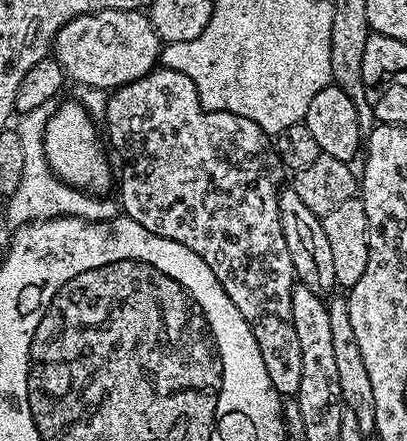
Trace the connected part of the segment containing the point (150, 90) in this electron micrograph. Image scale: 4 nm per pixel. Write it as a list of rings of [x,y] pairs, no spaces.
[[[157,67],[157,68],[154,68],[154,69],[152,69],[152,70],[150,70],[150,72],[149,72],[149,73],[148,73],[148,74],[147,74],[147,75],[146,75],[146,76],[144,76],[144,77],[143,77],[143,78],[142,78],[142,79],[138,79],[138,80],[137,80],[137,81],[131,81],[131,82],[130,82],[130,83],[126,83],[126,84],[125,84],[125,85],[121,85],[121,86],[120,86],[120,88],[118,88],[118,89],[113,89],[113,90],[111,90],[111,93],[110,93],[110,96],[109,96],[109,97],[108,97],[108,105],[107,105],[107,107],[105,107],[105,108],[104,108],[104,112],[103,112],[103,114],[102,114],[102,120],[104,120],[104,121],[105,121],[105,123],[106,123],[106,124],[108,124],[108,137],[109,137],[109,138],[108,138],[108,137],[107,137],[107,140],[108,140],[108,141],[109,141],[109,142],[110,142],[110,145],[111,145],[111,141],[110,141],[110,140],[112,140],[112,145],[113,145],[113,147],[114,147],[114,148],[116,148],[116,149],[117,149],[117,151],[118,151],[118,152],[120,152],[120,153],[121,153],[121,155],[122,155],[122,156],[124,156],[124,157],[125,157],[125,161],[124,161],[124,170],[122,170],[122,171],[121,171],[121,173],[120,173],[120,170],[119,170],[119,173],[118,173],[118,189],[119,189],[119,185],[120,185],[120,197],[119,197],[119,196],[118,196],[118,205],[119,205],[119,208],[120,208],[120,209],[121,209],[121,210],[122,210],[122,213],[123,213],[123,216],[125,216],[125,217],[129,217],[129,218],[130,218],[130,219],[134,219],[134,220],[135,220],[135,221],[137,221],[137,222],[138,222],[138,223],[142,223],[142,227],[146,227],[146,231],[150,231],[150,232],[151,232],[151,233],[153,233],[153,234],[154,234],[154,235],[158,235],[158,236],[159,236],[159,237],[165,237],[165,238],[166,238],[166,239],[170,239],[170,240],[171,240],[171,241],[173,241],[173,242],[174,242],[174,243],[182,243],[182,247],[190,247],[190,251],[194,251],[194,252],[195,252],[195,253],[196,253],[196,254],[198,254],[198,256],[200,256],[200,257],[201,257],[201,259],[203,259],[203,260],[204,260],[204,262],[205,262],[205,263],[206,263],[206,267],[210,267],[210,271],[214,271],[214,275],[215,275],[215,276],[216,276],[216,278],[217,278],[217,279],[218,279],[218,283],[222,283],[222,287],[223,287],[223,288],[224,288],[224,290],[225,290],[225,291],[226,291],[226,295],[230,295],[230,299],[231,299],[231,300],[232,300],[232,302],[233,302],[233,303],[234,303],[234,307],[238,307],[238,311],[242,311],[242,319],[246,319],[246,323],[247,323],[247,324],[248,324],[248,326],[249,326],[249,327],[250,327],[250,331],[254,331],[254,339],[255,339],[255,340],[256,340],[256,342],[257,342],[257,343],[258,343],[258,351],[262,351],[262,363],[266,363],[266,375],[270,375],[270,383],[271,383],[271,384],[272,384],[272,385],[273,385],[273,386],[274,386],[274,388],[275,388],[275,389],[276,389],[276,390],[277,390],[277,391],[279,391],[279,392],[280,392],[280,393],[281,393],[281,394],[282,394],[282,395],[283,395],[283,396],[284,396],[284,397],[285,397],[285,398],[288,398],[288,399],[292,399],[292,398],[295,398],[295,396],[296,396],[296,392],[297,392],[297,391],[298,391],[298,387],[302,387],[302,347],[301,347],[301,345],[300,345],[300,344],[298,344],[298,331],[294,331],[294,310],[293,310],[293,308],[292,308],[292,307],[291,307],[291,303],[292,303],[292,290],[293,290],[293,288],[294,288],[294,286],[295,286],[295,285],[296,285],[296,284],[297,284],[297,280],[296,280],[296,272],[295,272],[295,271],[294,271],[294,263],[293,263],[293,262],[292,262],[292,260],[291,260],[291,259],[290,259],[290,251],[286,251],[286,235],[282,235],[282,223],[281,223],[281,222],[280,222],[280,212],[279,212],[279,211],[278,211],[278,203],[279,203],[279,202],[280,202],[280,195],[279,195],[279,192],[278,192],[278,190],[279,190],[279,189],[280,189],[280,188],[281,188],[281,185],[282,185],[282,182],[280,182],[280,180],[282,180],[282,179],[283,179],[283,177],[284,177],[284,176],[286,176],[286,170],[285,170],[285,168],[284,168],[284,166],[283,166],[283,165],[281,165],[281,163],[280,163],[280,157],[279,157],[279,155],[277,155],[277,154],[276,154],[276,147],[275,147],[275,144],[274,144],[274,141],[273,141],[273,138],[272,138],[272,137],[271,137],[271,136],[269,136],[269,134],[267,134],[267,133],[264,133],[264,132],[263,132],[263,131],[262,131],[262,127],[258,127],[258,123],[254,123],[254,122],[253,122],[253,121],[251,121],[251,120],[250,120],[250,119],[242,119],[242,115],[230,115],[230,114],[229,114],[229,113],[211,113],[211,112],[210,112],[210,110],[209,110],[209,109],[204,109],[204,108],[203,108],[203,107],[202,107],[202,103],[201,103],[201,102],[200,102],[200,100],[199,100],[199,99],[198,99],[198,87],[194,87],[194,83],[193,83],[193,82],[192,82],[192,81],[191,81],[191,79],[190,79],[190,75],[182,75],[182,71],[174,71],[174,70],[173,70],[173,69],[165,69],[165,68],[163,68],[163,67]]]

